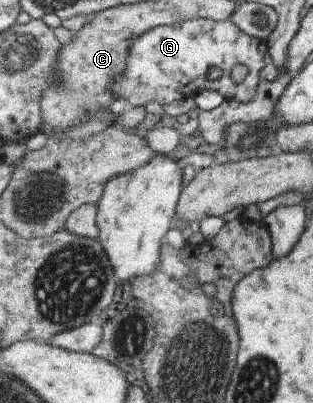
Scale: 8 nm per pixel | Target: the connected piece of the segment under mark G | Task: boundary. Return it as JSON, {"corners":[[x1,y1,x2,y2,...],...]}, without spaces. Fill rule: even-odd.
{"corners":[[198,17,183,23,158,25,158,27,150,29,147,33,142,33,132,43,132,48,128,51,128,67,124,69,122,75,118,75,116,80,112,81,112,93,114,93,114,97,123,98,129,107,144,107,150,101,165,104,181,98,193,98,203,90,218,91,228,101,237,100,247,103,259,91,260,81,262,80,260,73,263,72,266,66,266,54,268,53,269,44,266,40,253,37,250,33,246,33,232,19,212,20],[236,65,246,66,249,71,248,75,239,83,232,81,232,69],[212,67,220,67,223,72,222,76,215,82,208,79,208,73,210,73]]}

